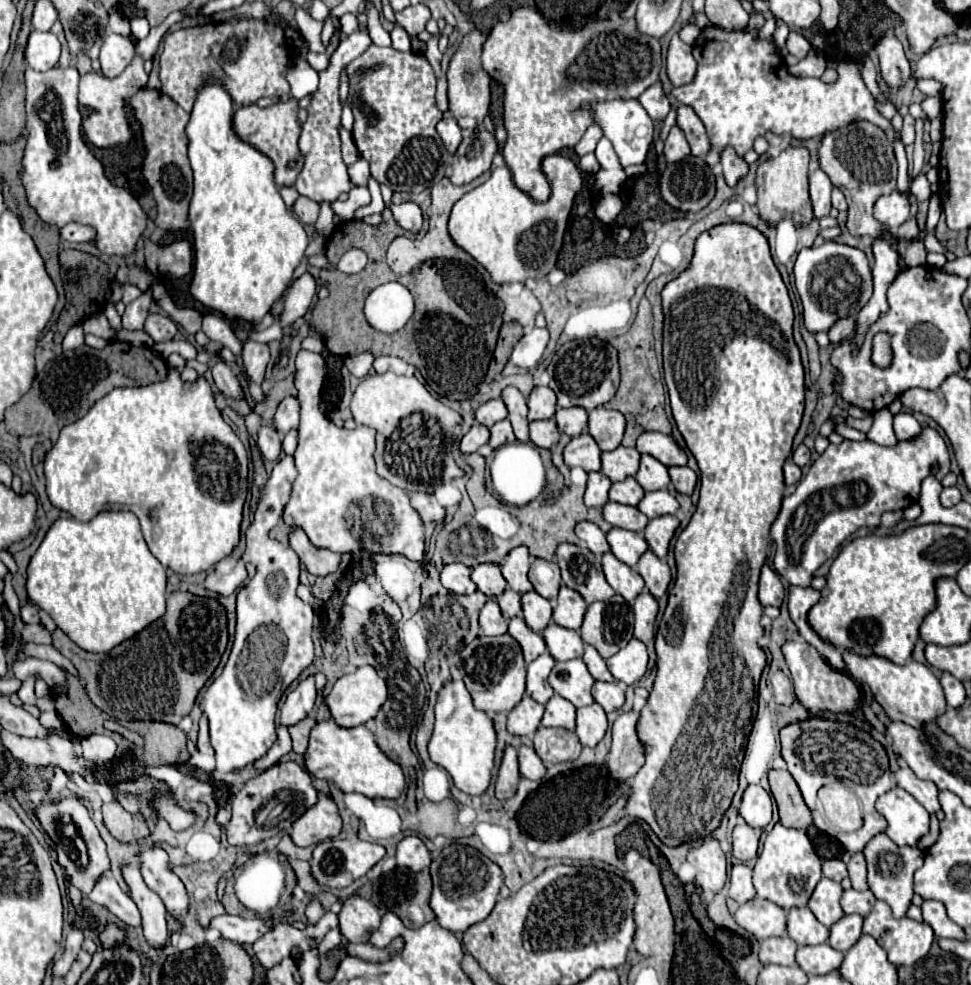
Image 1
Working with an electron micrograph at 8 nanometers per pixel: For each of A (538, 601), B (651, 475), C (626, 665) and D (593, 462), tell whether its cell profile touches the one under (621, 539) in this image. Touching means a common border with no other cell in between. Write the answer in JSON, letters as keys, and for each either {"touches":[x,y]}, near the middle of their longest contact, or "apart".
{"A":"apart","B":"apart","C":"apart","D":"apart"}

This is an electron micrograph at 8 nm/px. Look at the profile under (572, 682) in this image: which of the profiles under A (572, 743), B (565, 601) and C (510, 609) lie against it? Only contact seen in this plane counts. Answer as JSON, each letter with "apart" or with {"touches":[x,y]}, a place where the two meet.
{"A":"apart","B":"apart","C":"apart"}

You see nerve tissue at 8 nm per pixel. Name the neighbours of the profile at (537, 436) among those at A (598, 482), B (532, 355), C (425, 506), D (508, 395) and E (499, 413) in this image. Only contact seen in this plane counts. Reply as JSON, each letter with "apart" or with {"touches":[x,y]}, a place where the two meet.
{"A":"apart","B":"apart","C":"apart","D":{"touches":[529,431]},"E":"apart"}

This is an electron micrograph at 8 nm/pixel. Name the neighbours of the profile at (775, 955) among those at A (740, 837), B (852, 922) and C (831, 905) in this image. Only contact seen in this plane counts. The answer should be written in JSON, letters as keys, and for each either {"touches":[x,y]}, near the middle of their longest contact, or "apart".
{"A":"apart","B":"apart","C":"apart"}

